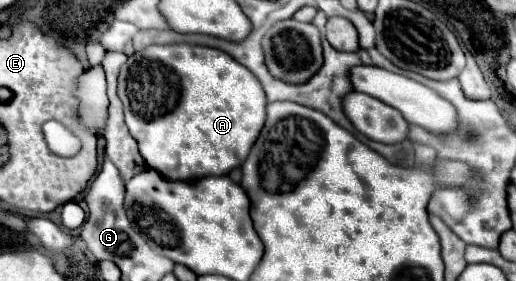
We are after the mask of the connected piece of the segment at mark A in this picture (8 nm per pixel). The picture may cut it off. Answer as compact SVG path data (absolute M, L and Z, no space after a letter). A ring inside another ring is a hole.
M188 43L152 45L128 57L118 77L126 125L138 141L146 165L170 181L196 181L208 175L228 175L240 167L266 121L266 95L260 81L220 49Z

